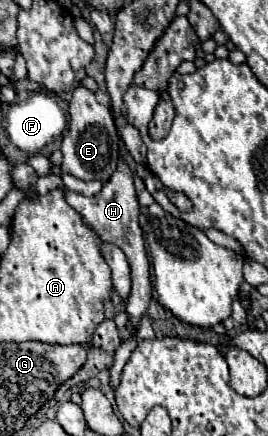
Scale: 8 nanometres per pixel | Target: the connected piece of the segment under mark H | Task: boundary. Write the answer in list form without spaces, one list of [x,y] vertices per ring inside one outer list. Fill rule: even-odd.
[[[120,154],[116,172],[104,182],[104,188],[98,196],[86,198],[86,196],[80,196],[76,192],[64,190],[64,198],[82,216],[84,224],[88,224],[104,242],[114,242],[126,254],[128,264],[130,264],[130,272],[132,272],[132,292],[130,292],[130,298],[126,302],[126,312],[130,314],[128,326],[134,330],[138,326],[138,320],[144,316],[144,312],[148,308],[148,302],[152,298],[152,286],[150,286],[150,262],[148,262],[148,256],[146,256],[142,230],[138,226],[138,214],[140,214],[138,196],[136,196],[136,190],[134,190],[132,170],[130,170],[124,154]]]

